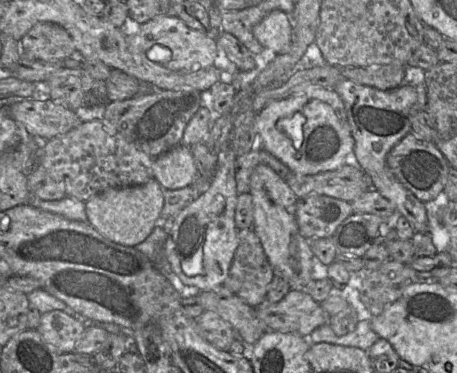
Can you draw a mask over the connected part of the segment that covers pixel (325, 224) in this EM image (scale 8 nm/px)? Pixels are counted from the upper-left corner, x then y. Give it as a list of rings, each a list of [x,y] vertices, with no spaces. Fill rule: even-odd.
[[[308,195],[296,201],[296,221],[307,240],[333,237],[340,224],[353,213],[351,204],[325,195]]]

